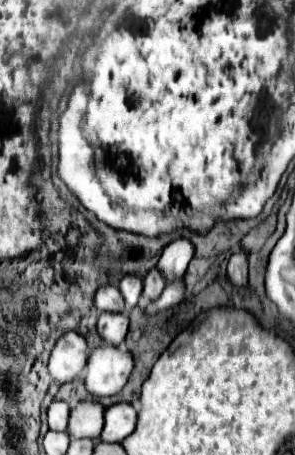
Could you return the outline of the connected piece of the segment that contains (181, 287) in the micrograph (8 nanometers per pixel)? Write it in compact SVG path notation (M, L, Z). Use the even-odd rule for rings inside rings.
M181 279L179 283L167 285L157 301L147 303L145 313L147 313L147 315L155 315L155 313L161 313L161 311L165 311L165 309L175 307L177 303L181 303L181 299L183 299L183 291L185 291L185 283L183 283L183 279Z

